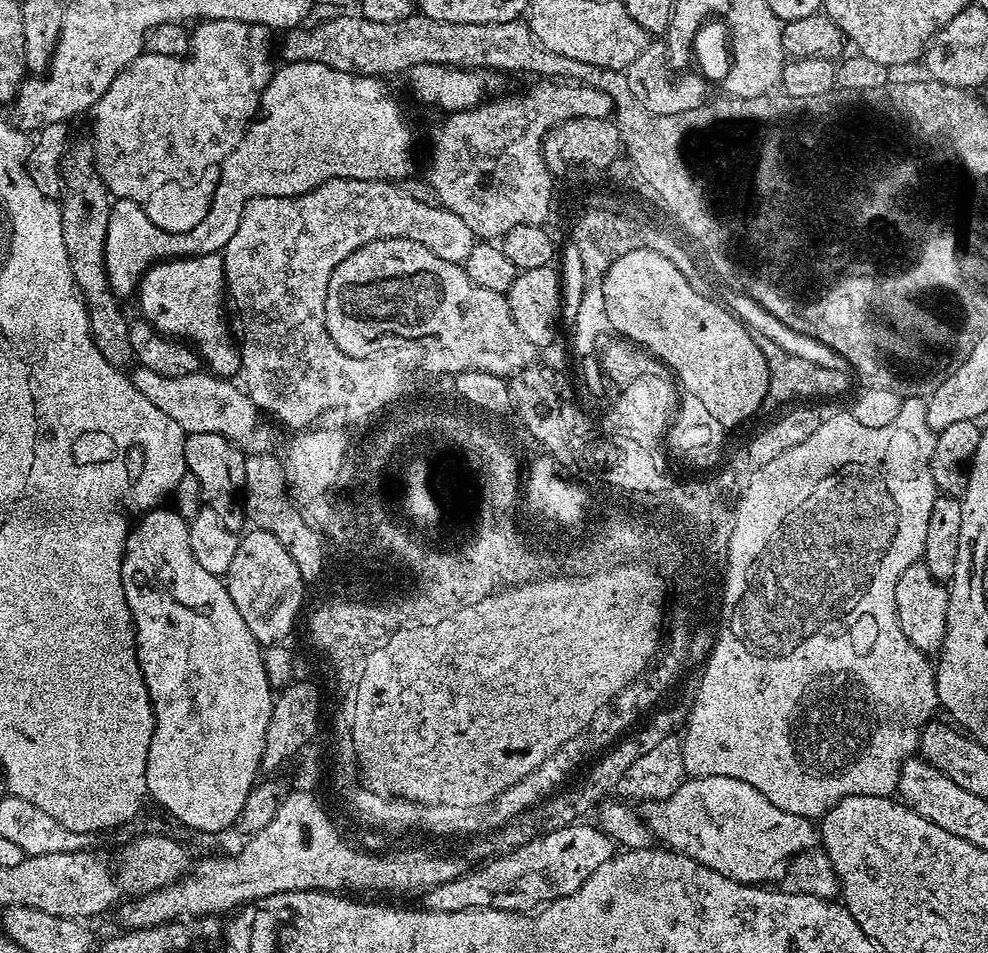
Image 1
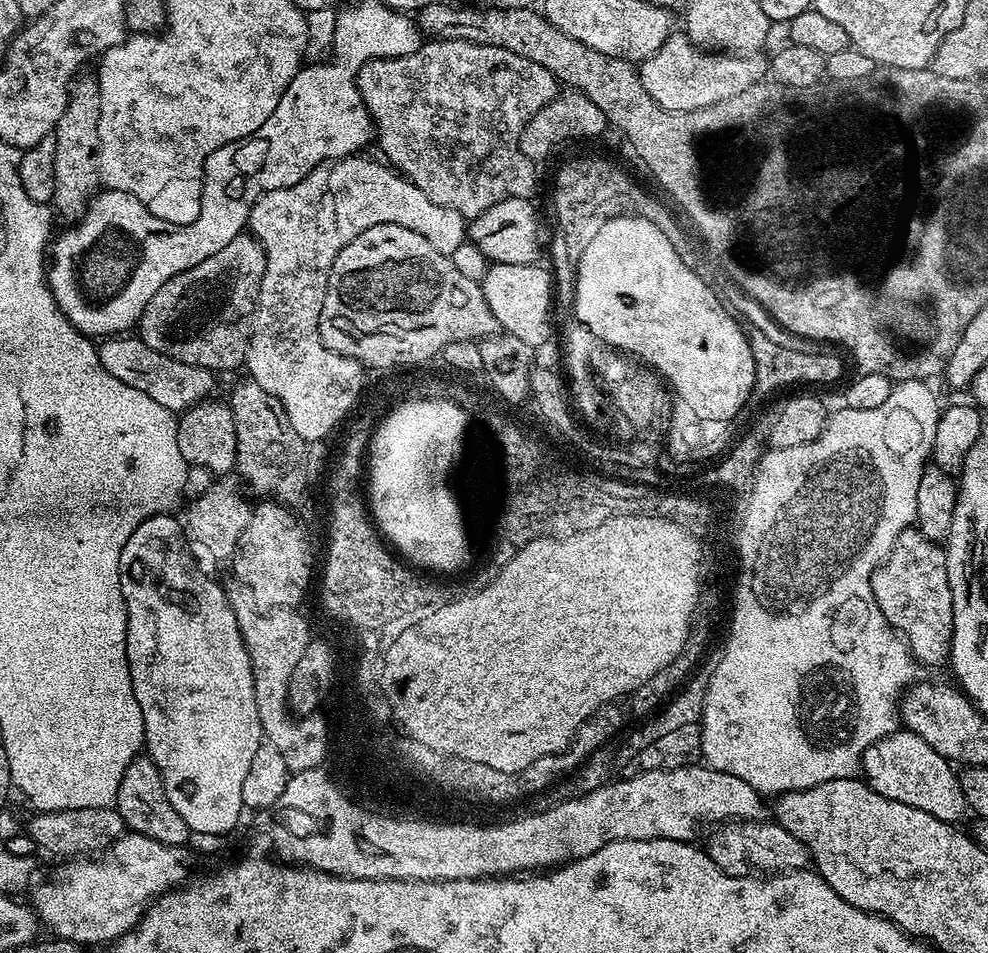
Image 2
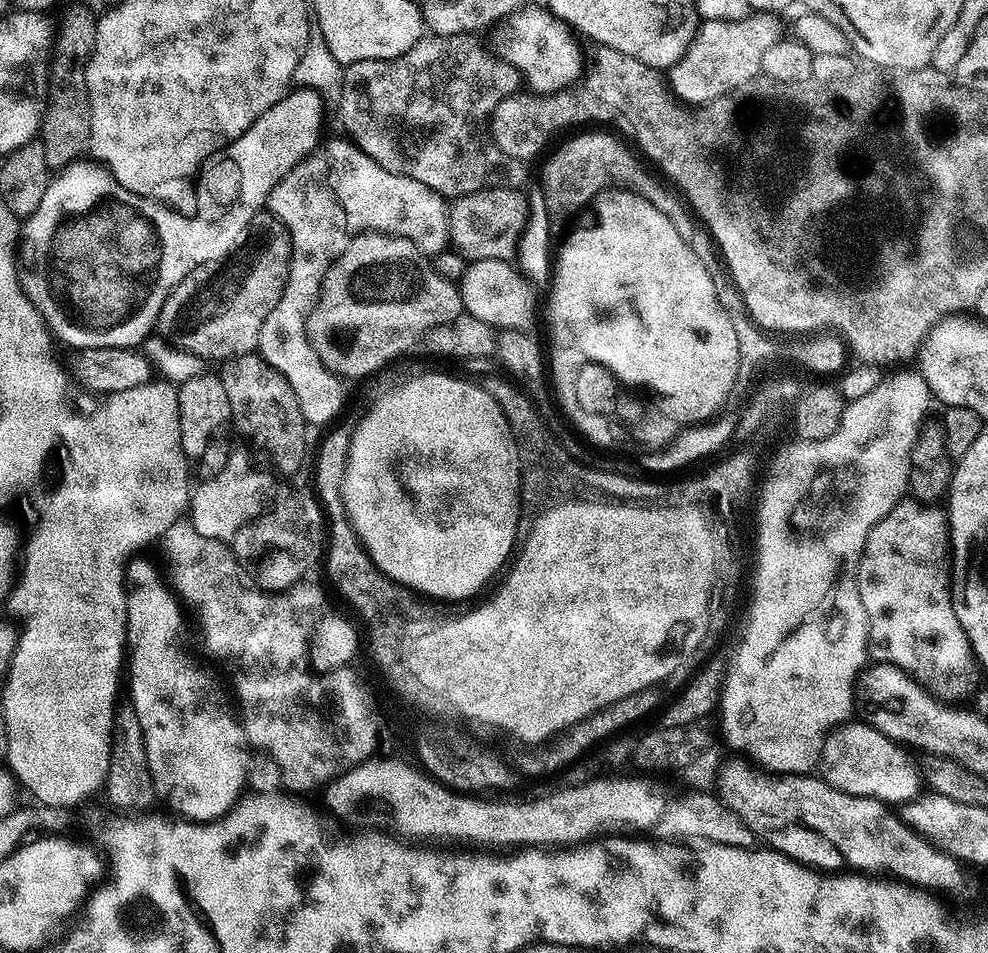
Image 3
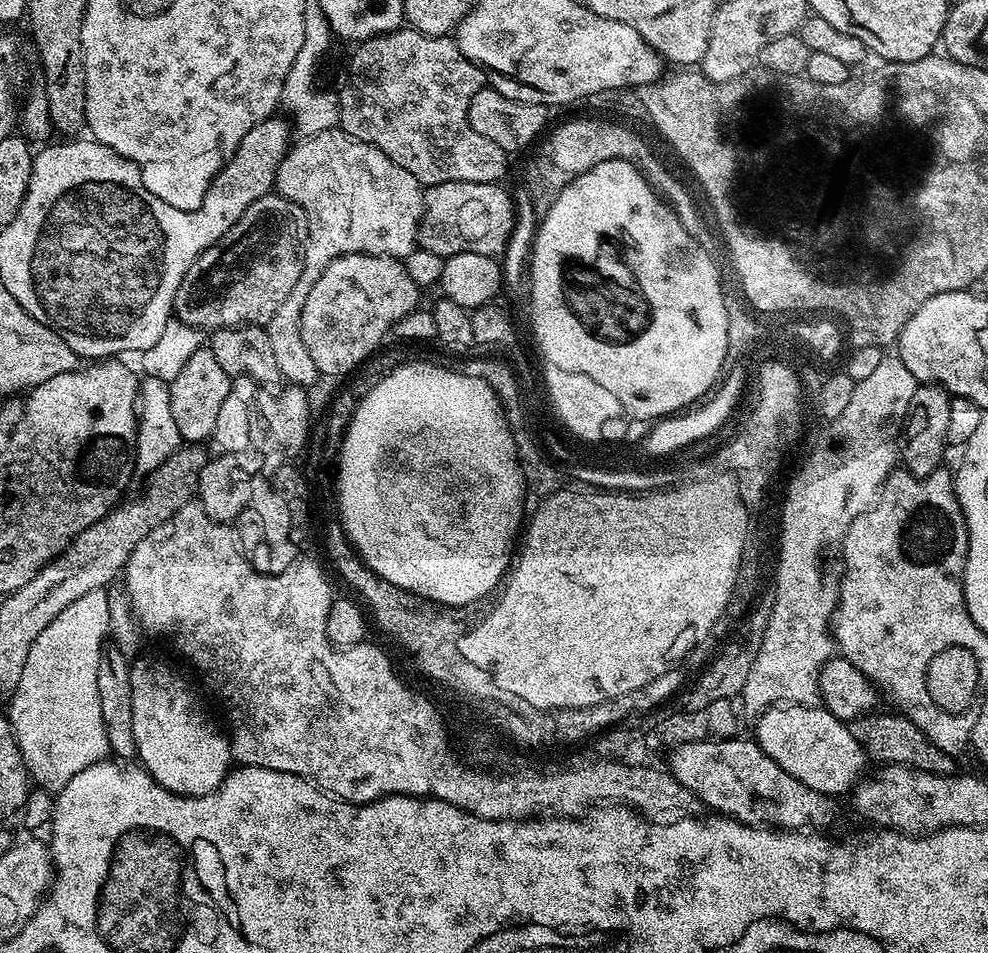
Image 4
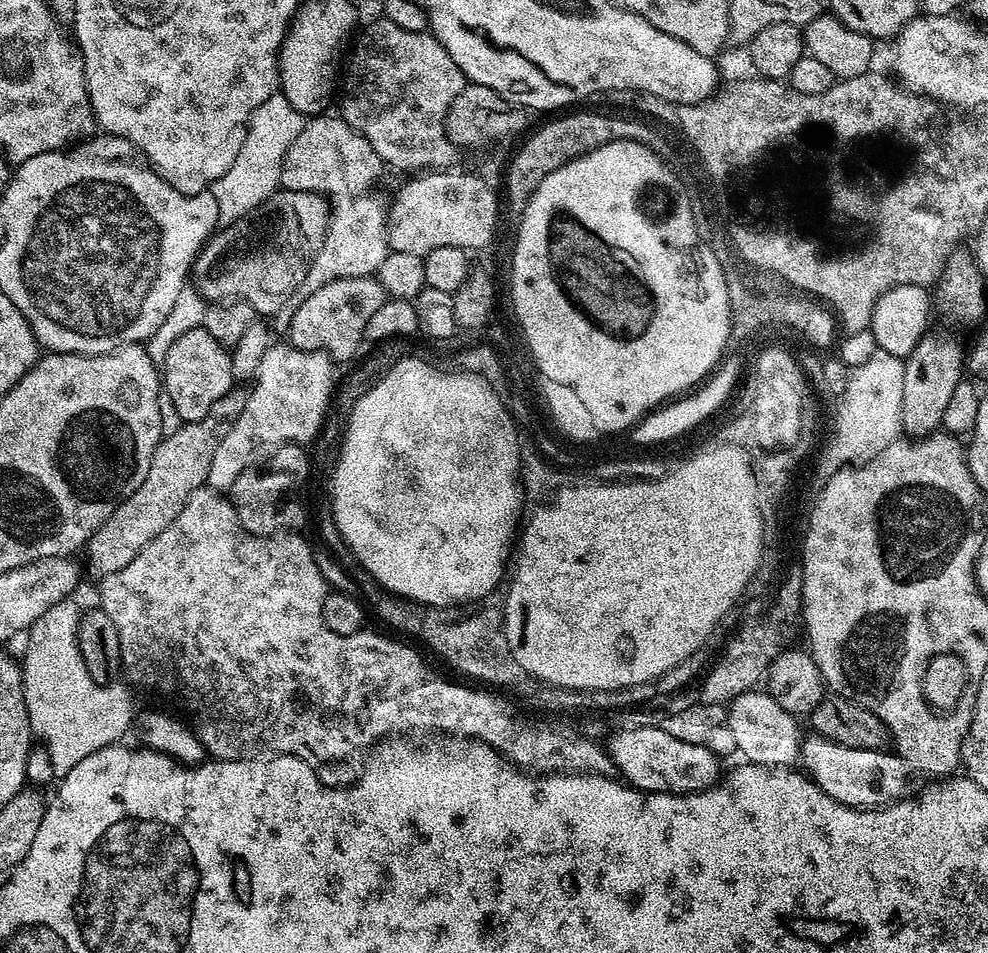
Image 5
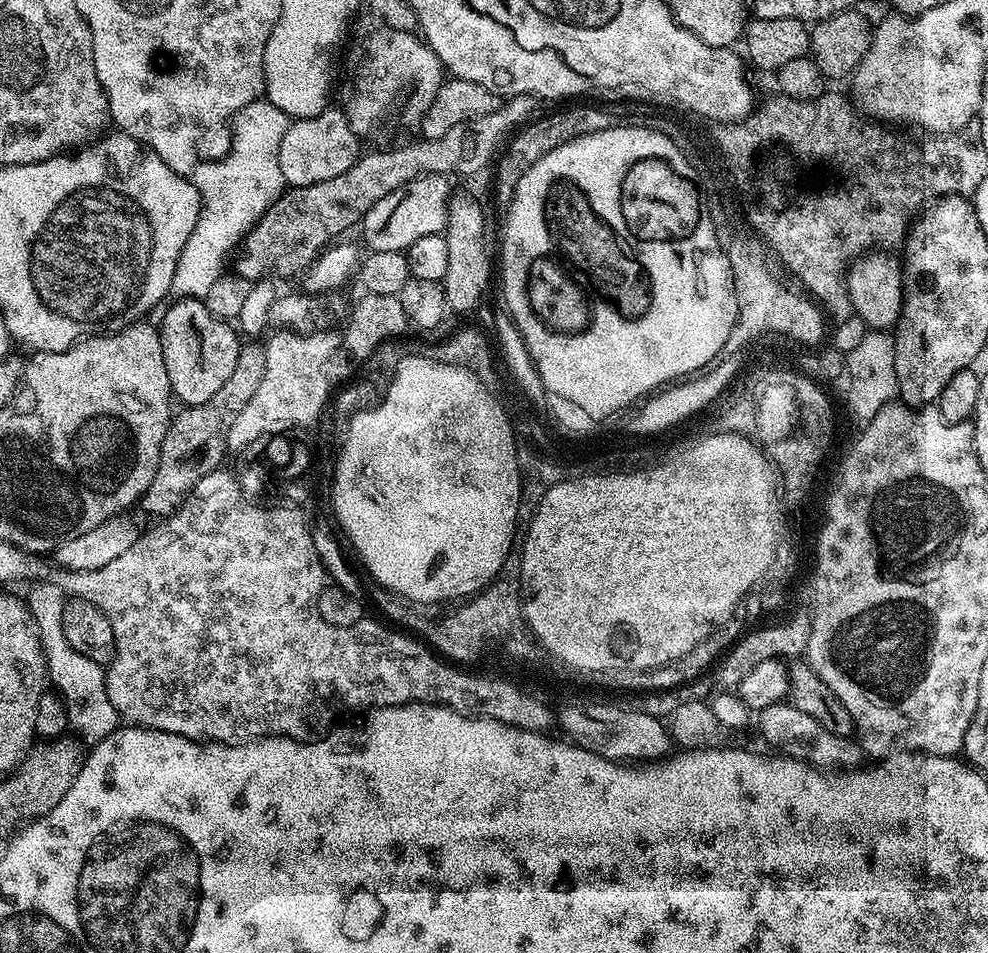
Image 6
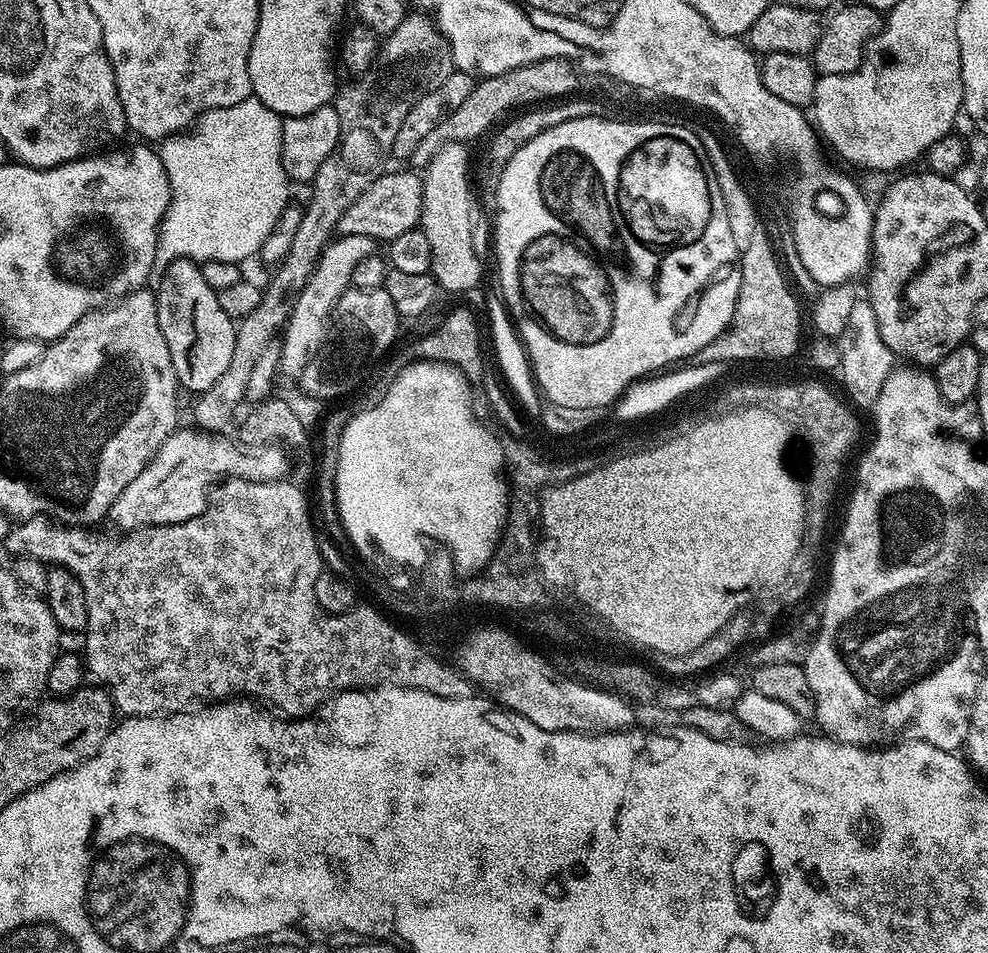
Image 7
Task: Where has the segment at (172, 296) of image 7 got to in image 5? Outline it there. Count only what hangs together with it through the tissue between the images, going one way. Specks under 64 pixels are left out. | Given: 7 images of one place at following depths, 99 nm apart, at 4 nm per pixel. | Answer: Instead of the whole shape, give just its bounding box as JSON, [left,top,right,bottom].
[162,326,234,424]

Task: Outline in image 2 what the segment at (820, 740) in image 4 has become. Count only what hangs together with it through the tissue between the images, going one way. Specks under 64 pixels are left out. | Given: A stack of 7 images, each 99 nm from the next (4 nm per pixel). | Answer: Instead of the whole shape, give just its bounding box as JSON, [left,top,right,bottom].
[862,730,966,822]

